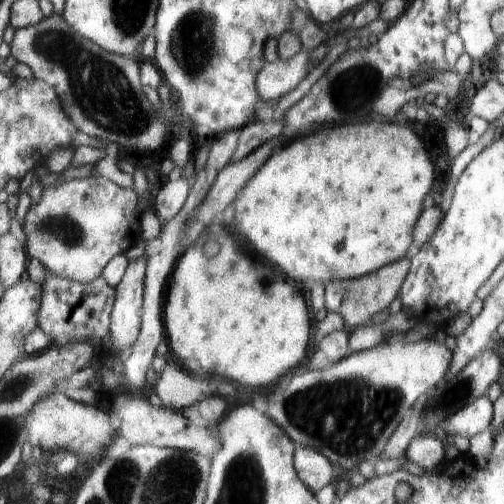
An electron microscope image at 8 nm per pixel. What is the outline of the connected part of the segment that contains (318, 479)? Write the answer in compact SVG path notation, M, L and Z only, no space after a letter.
M308 446L297 448L297 454L293 456L293 463L297 465L297 475L314 492L330 484L334 476L332 463L328 462L326 455Z

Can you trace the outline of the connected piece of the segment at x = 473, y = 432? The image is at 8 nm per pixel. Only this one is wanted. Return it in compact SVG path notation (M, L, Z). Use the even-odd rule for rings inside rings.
M485 396L476 397L475 401L452 413L443 422L447 435L472 438L488 429L493 422L492 402Z

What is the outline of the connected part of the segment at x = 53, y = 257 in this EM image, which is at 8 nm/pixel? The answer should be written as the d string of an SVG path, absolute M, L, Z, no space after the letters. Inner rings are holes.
M92 174L83 179L66 182L56 182L45 188L42 200L33 202L26 218L23 229L27 238L26 245L29 254L38 258L49 274L56 277L66 277L81 283L93 283L103 276L106 267L116 256L128 252L142 240L142 214L140 212L139 192L124 188L113 180Z

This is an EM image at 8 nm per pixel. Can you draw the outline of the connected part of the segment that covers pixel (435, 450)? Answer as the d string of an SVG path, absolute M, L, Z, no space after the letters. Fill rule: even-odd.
M419 432L412 438L412 442L405 452L405 457L414 462L416 466L420 466L426 471L432 471L444 462L444 449L445 446L437 436Z

